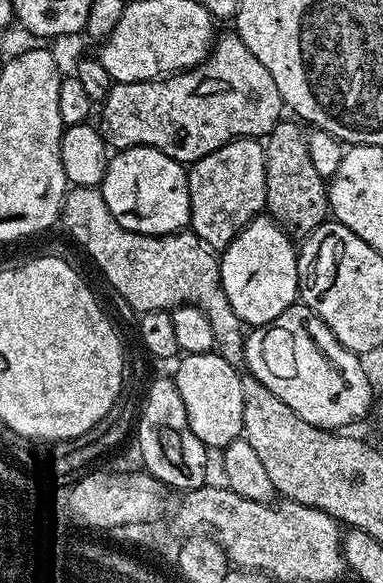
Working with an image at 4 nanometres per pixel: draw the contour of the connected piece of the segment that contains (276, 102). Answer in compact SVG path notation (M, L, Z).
M237 35L219 36L209 57L201 65L187 69L184 73L172 73L169 77L159 77L156 81L111 84L106 100L101 102L100 113L101 109L102 117L106 120L107 146L120 150L147 145L183 163L204 159L204 155L224 147L237 137L265 138L284 117L282 96L280 91L276 91L272 75L268 75L264 63L260 63L260 59L256 59L256 55L252 55L252 51L244 47Z

